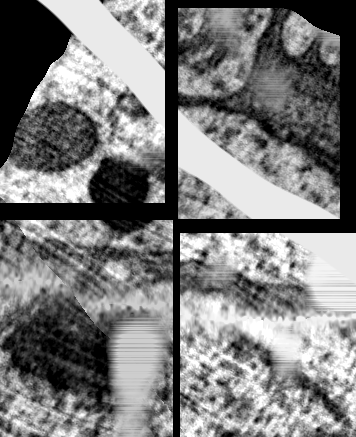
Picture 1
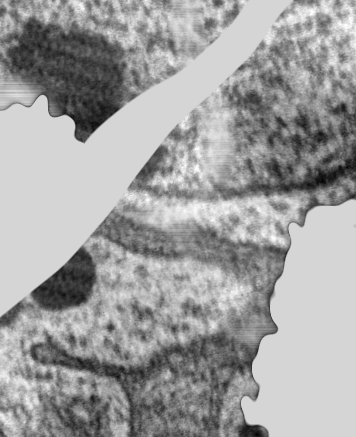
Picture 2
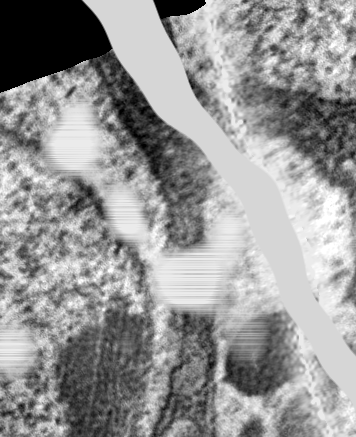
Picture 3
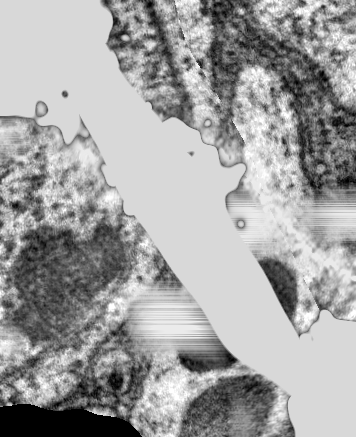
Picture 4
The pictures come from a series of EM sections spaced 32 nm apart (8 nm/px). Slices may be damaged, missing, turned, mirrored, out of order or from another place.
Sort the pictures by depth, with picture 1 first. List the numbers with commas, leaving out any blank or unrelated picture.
1, 4, 2, 3

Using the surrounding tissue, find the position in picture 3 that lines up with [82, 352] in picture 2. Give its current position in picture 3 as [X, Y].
[348, 260]

